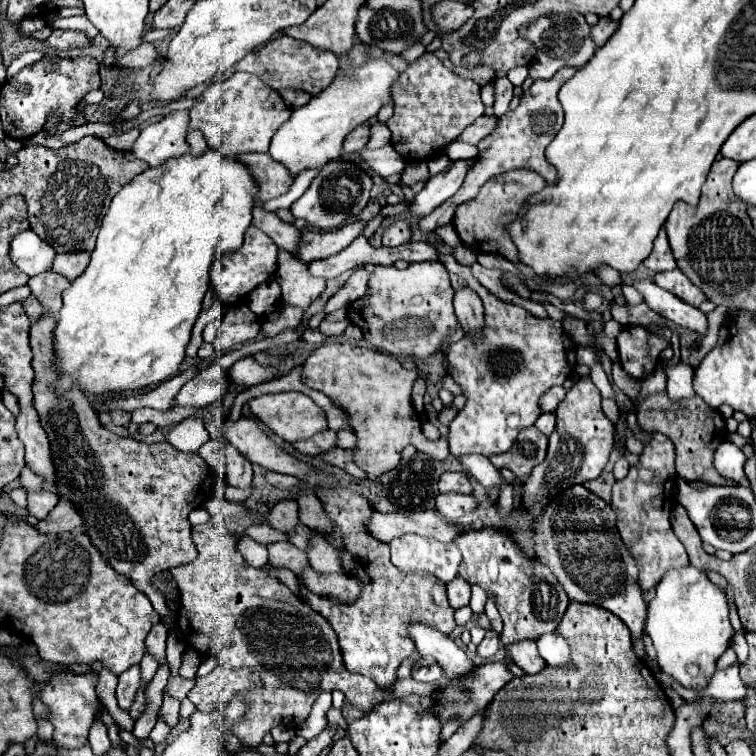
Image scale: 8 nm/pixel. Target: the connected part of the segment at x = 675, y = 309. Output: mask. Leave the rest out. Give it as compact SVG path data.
M636 280L632 286L644 296L644 302L656 314L660 314L666 320L672 320L680 326L686 326L690 330L706 332L708 322L706 322L706 314L700 308L682 302L674 294L658 288L652 280Z

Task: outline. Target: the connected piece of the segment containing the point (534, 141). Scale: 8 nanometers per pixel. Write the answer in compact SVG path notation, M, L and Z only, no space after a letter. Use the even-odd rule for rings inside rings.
M562 68L554 78L550 80L536 80L530 88L528 94L522 94L520 106L516 110L508 110L506 116L502 116L494 128L494 132L490 132L490 136L486 136L480 142L480 154L478 154L478 162L468 170L466 180L462 184L462 188L450 198L446 200L440 208L436 208L430 216L422 218L418 222L420 232L434 232L436 228L444 226L450 222L450 216L454 214L454 210L472 200L474 196L478 196L480 188L488 182L494 180L498 176L502 176L504 172L516 170L516 168L526 168L532 172L538 172L548 184L556 182L556 168L546 160L544 150L546 146L554 140L554 136L560 132L562 122L564 122L564 114L562 114L562 106L558 102L558 90L562 88L562 84L566 80L570 80L576 74L574 68Z

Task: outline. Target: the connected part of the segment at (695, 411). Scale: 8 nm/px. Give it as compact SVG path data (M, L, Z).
M666 392L652 394L642 402L636 416L638 416L640 428L644 428L648 432L662 432L674 442L678 476L682 476L688 482L700 480L704 484L716 484L716 486L734 486L736 484L732 480L722 478L718 474L718 470L714 468L714 444L718 444L718 440L726 440L726 430L724 430L726 422L720 416L720 412L710 408L708 404L704 404L704 400L700 396L694 396L694 400L690 398L688 402L682 402L682 404L672 404L672 402L668 402Z

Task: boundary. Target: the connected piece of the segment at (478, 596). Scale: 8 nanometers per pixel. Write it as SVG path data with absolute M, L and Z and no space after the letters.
M472 584L472 600L470 600L470 608L474 614L484 612L484 604L486 604L486 592L482 590L482 586Z

